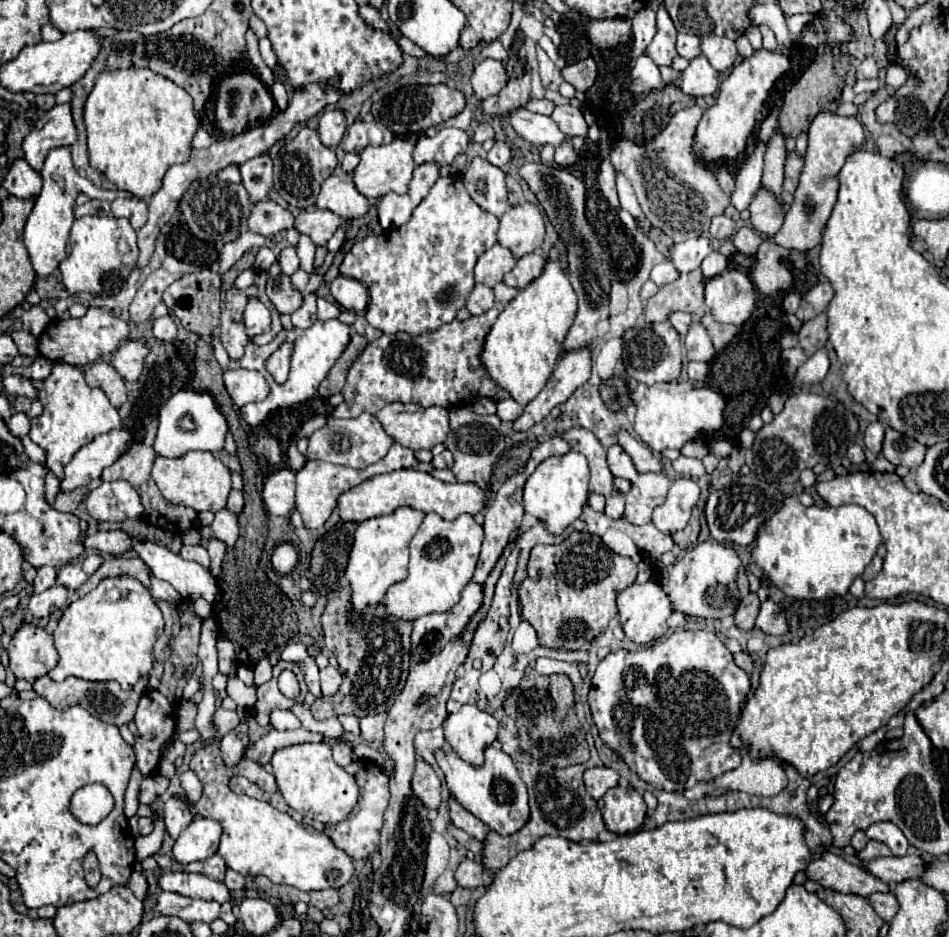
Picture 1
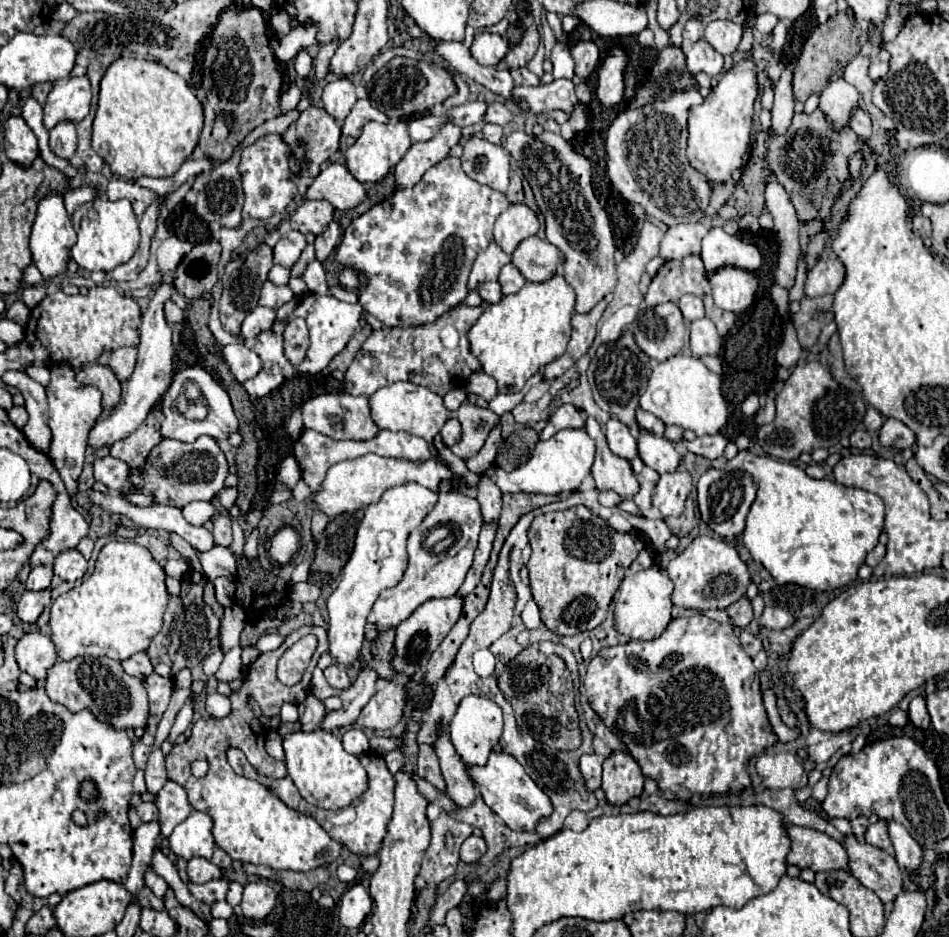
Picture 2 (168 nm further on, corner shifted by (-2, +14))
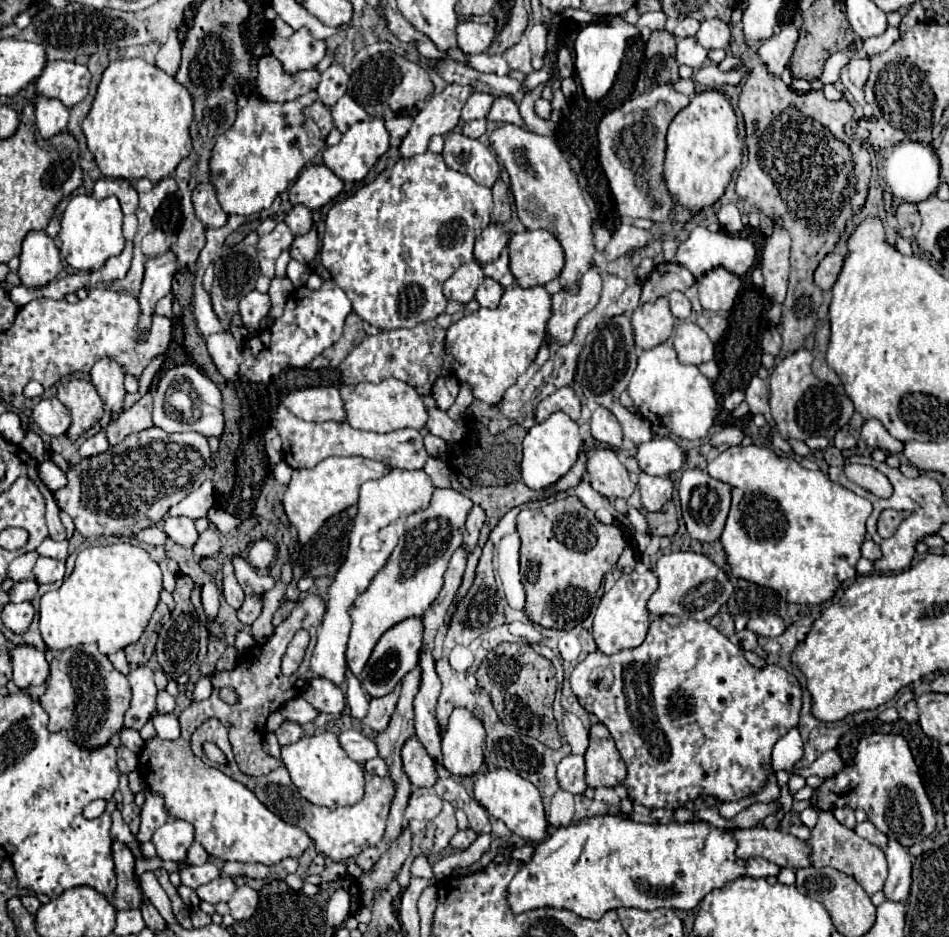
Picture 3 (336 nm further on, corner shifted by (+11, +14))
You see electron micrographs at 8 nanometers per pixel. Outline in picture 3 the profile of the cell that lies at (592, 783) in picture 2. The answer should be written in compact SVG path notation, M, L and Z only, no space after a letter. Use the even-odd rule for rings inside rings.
M565 756L557 764L557 780L561 790L567 790L571 794L583 794L587 784L585 784L585 760L583 756Z

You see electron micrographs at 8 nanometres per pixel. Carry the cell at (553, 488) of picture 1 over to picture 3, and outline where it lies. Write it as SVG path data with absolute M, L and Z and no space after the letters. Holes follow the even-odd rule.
M553 412L543 422L537 422L523 440L523 462L521 462L523 482L533 490L541 490L555 484L575 464L581 446L583 440L579 436L577 422L571 420L565 412Z

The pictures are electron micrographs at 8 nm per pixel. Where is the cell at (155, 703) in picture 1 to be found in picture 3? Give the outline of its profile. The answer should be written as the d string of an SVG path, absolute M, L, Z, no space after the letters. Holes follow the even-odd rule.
M137 666L127 674L131 684L131 706L125 712L125 726L133 730L141 730L141 726L153 716L155 712L155 696L157 688L153 682L153 670L147 666Z

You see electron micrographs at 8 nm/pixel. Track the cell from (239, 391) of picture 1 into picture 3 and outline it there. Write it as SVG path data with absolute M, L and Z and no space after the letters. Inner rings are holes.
M229 332L211 334L207 338L207 348L209 348L209 354L211 354L217 370L225 378L235 378L239 372L239 358L241 358L241 350L239 350L239 344L235 342L235 338Z

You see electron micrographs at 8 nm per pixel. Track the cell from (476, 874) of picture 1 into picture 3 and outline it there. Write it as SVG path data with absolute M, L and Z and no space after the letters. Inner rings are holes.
M465 828L465 830L459 830L453 838L451 838L451 848L455 850L465 850L469 848L473 842L475 842L477 834L471 830L471 828Z

